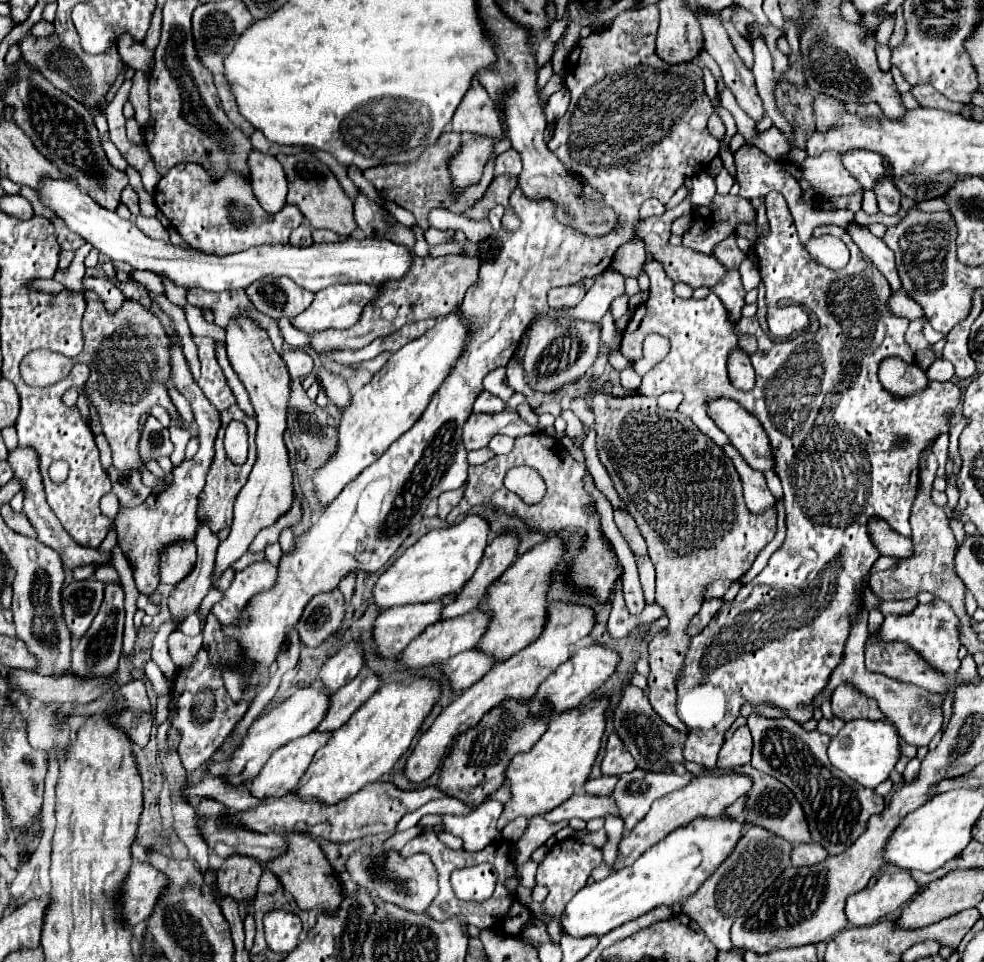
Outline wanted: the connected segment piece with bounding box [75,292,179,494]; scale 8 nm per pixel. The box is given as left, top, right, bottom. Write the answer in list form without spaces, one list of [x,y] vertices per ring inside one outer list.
[[[85,292],[85,302],[87,302],[87,308],[83,314],[83,342],[85,342],[85,346],[83,346],[81,354],[75,358],[75,362],[85,362],[91,368],[91,376],[87,380],[87,392],[99,410],[103,434],[109,440],[109,446],[113,450],[113,464],[119,470],[141,472],[141,480],[143,480],[143,484],[147,484],[147,488],[151,488],[151,494],[165,492],[167,486],[163,486],[157,476],[153,476],[149,470],[143,468],[143,464],[139,464],[139,448],[137,446],[139,446],[139,418],[145,410],[151,410],[153,406],[163,406],[169,412],[173,422],[179,420],[179,412],[175,410],[175,406],[169,398],[169,388],[171,388],[169,344],[171,344],[171,340],[169,340],[163,324],[159,322],[159,318],[135,300],[125,300],[123,306],[115,312],[107,312],[105,304],[101,302],[101,298],[95,292]]]

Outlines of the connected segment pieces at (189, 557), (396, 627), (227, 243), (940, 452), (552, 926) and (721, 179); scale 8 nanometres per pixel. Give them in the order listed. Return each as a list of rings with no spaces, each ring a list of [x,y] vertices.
[[[177,542],[161,552],[161,584],[179,584],[197,560],[193,542]]]
[[[445,596],[437,602],[407,604],[383,610],[371,628],[377,654],[383,658],[399,656],[413,638],[441,618],[443,604],[449,604],[451,600],[451,596]]]
[[[199,164],[173,166],[157,184],[155,202],[191,248],[201,248],[219,256],[241,252],[251,246],[287,242],[289,234],[303,222],[303,214],[291,204],[287,204],[279,214],[269,216],[253,196],[251,184],[241,176],[227,172],[219,182],[213,182]]]
[[[941,434],[937,440],[935,440],[935,444],[933,444],[933,454],[937,456],[937,460],[939,460],[939,470],[937,470],[937,474],[939,476],[943,476],[945,474],[945,462],[947,462],[947,448],[949,448],[949,436],[947,434]]]
[[[546,914],[539,917],[540,921],[545,924],[547,931],[554,943],[559,943],[561,938],[561,927],[556,919],[549,918]]]
[[[721,170],[721,172],[717,174],[715,182],[717,182],[717,192],[719,192],[719,194],[729,194],[729,190],[731,190],[731,186],[733,186],[733,178],[731,178],[731,174],[729,174],[727,170]]]

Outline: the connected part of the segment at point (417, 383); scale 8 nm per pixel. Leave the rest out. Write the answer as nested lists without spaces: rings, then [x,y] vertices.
[[[453,312],[443,322],[437,322],[421,338],[405,344],[399,352],[391,354],[389,362],[371,378],[371,382],[365,384],[359,392],[355,392],[351,396],[349,406],[343,410],[341,420],[339,420],[339,428],[337,428],[337,450],[313,474],[313,490],[315,490],[315,496],[317,496],[321,508],[327,508],[327,504],[331,504],[331,500],[335,500],[335,496],[339,496],[339,492],[351,480],[355,480],[367,466],[371,466],[401,434],[405,434],[419,420],[419,416],[427,408],[431,396],[443,384],[443,380],[451,372],[451,368],[455,366],[457,358],[461,356],[461,352],[465,348],[465,342],[467,342],[467,328],[463,326],[463,320],[459,318],[459,314]]]

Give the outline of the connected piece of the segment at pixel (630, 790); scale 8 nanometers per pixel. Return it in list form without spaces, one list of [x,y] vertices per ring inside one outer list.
[[[635,770],[631,774],[619,776],[613,798],[619,806],[625,830],[631,830],[649,812],[653,800],[677,790],[677,786],[687,786],[695,774],[677,776],[673,772],[647,772]]]

